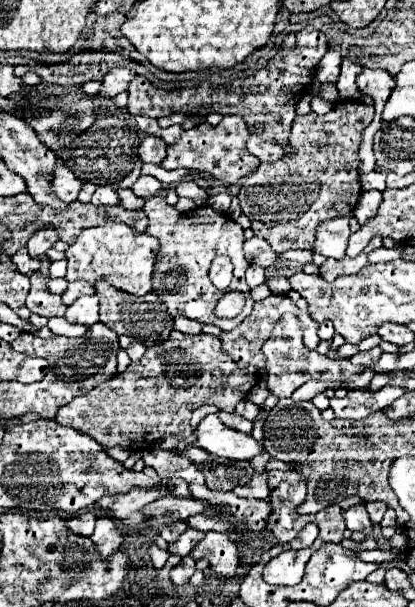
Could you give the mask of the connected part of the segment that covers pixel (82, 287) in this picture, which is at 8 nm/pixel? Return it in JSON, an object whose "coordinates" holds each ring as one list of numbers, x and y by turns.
{"coordinates":[[74,281,74,283,68,283,68,289,62,293,62,301,66,305,70,305,72,301,76,301,82,295,94,295,94,287,86,281]]}

